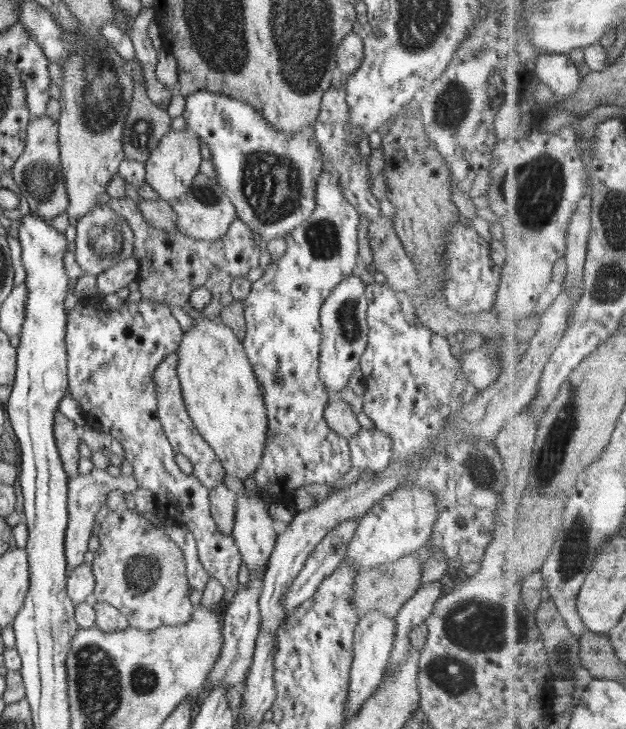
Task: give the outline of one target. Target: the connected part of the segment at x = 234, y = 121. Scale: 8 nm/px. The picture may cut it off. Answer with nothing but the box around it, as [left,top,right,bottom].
[183,90,324,241]

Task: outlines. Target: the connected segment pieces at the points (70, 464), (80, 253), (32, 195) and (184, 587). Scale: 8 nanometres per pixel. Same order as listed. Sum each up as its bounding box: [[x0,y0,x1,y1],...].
[[54,409,80,478],[75,204,132,276],[12,114,70,222],[91,506,194,631]]

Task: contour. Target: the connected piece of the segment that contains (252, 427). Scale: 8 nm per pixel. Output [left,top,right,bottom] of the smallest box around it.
[176,313,268,480]

